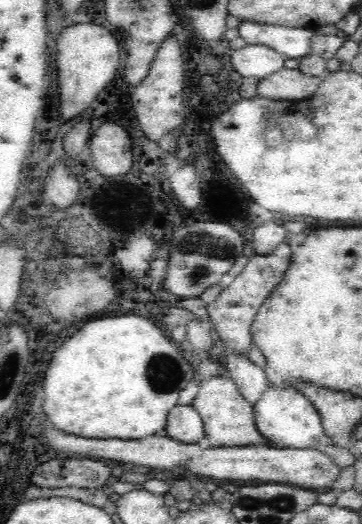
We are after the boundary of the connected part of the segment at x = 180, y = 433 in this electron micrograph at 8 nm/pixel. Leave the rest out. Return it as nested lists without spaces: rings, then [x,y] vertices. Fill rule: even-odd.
[[[179,405],[169,410],[166,421],[167,436],[183,443],[195,443],[204,437],[204,423],[191,405]]]

